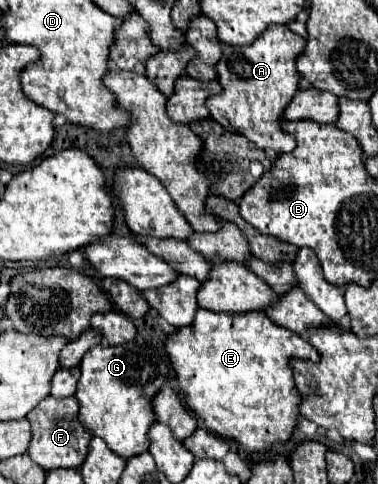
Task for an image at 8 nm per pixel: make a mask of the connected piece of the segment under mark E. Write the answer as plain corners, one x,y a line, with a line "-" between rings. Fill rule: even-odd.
198,307
192,325
178,327
166,337
164,351
176,373
186,405
204,421
208,431
236,439
246,451
266,451
272,443
286,443
292,437
292,429
296,427
296,419
300,417
300,395
298,391
294,391
288,359
318,357
314,347
302,335
294,335
292,331
272,323
262,311
226,315

